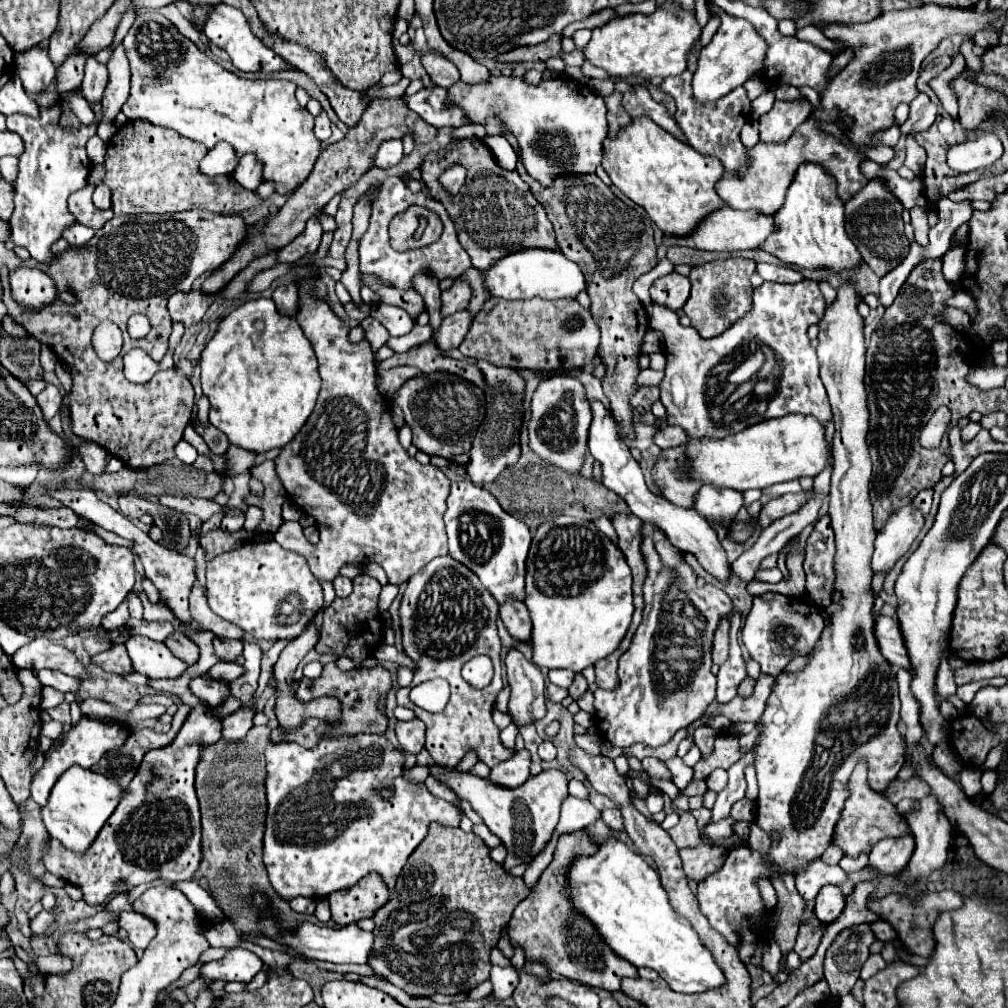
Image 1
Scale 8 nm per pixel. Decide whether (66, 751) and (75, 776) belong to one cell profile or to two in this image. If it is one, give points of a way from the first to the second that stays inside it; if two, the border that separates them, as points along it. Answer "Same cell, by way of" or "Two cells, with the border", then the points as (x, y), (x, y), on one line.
Two cells, with the border (40, 807), (45, 806), (55, 782), (57, 782), (58, 777), (67, 768), (70, 768), (73, 764), (79, 764), (83, 768), (92, 769)

